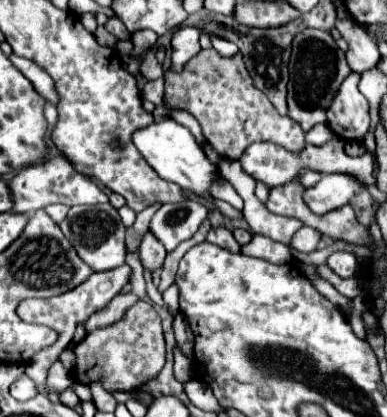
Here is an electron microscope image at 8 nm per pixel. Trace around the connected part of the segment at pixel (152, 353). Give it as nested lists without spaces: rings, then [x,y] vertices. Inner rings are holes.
[[[136,301],[126,315],[104,329],[98,329],[84,337],[74,347],[76,353],[76,371],[72,371],[74,381],[92,383],[102,381],[106,391],[132,391],[134,387],[144,385],[148,379],[156,377],[164,367],[164,333],[160,317],[154,307],[146,301]]]

